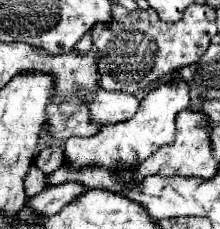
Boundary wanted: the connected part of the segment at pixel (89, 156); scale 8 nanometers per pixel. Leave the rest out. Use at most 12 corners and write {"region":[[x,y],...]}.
{"region":[[184,82],[142,98],[130,120],[68,138],[66,162],[124,174],[172,144]]}

